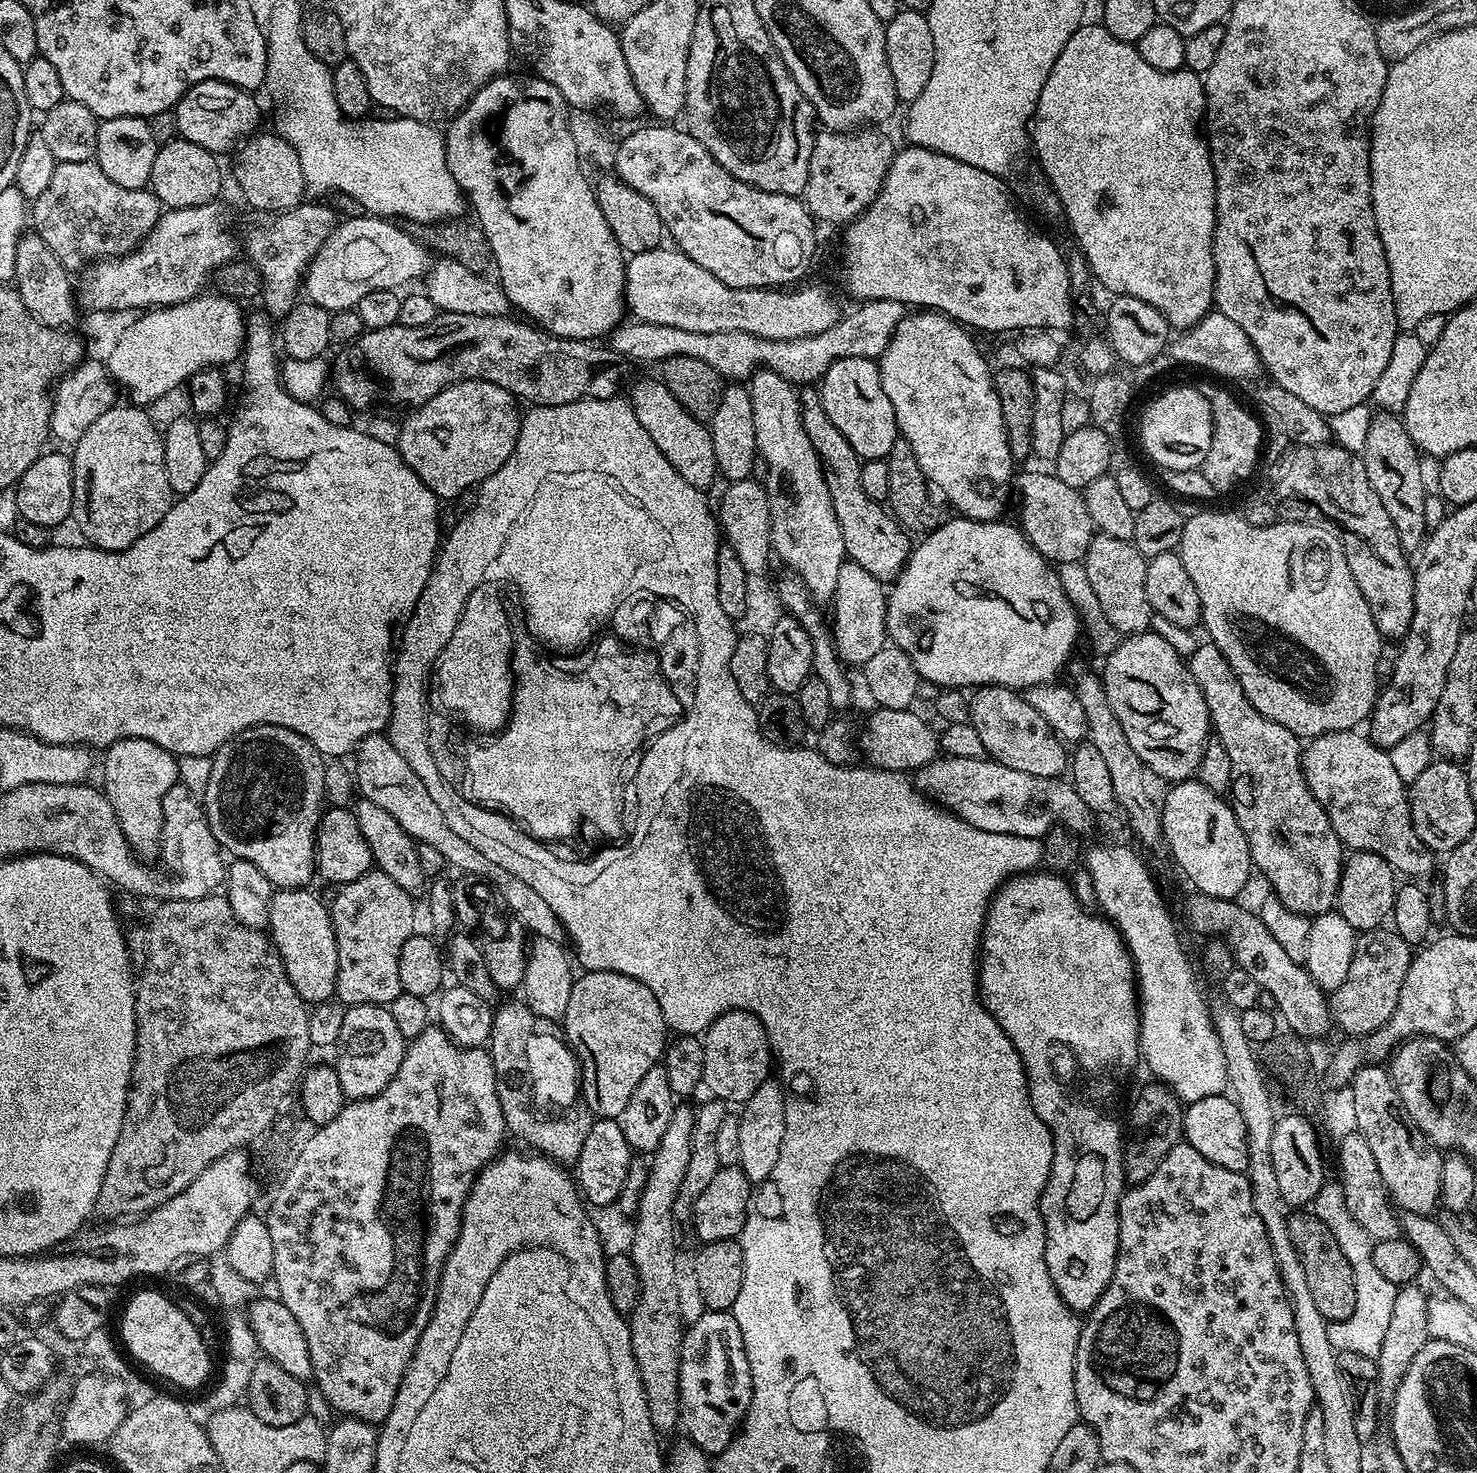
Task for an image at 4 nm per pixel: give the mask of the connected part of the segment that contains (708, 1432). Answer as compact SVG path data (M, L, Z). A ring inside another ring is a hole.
M701 1311L696 1321L687 1325L680 1355L680 1423L687 1439L694 1441L703 1452L718 1454L726 1450L726 1446L736 1437L744 1415L752 1401L752 1375L750 1362L746 1358L746 1350L742 1342L742 1330L738 1330L738 1322L734 1322L731 1311Z

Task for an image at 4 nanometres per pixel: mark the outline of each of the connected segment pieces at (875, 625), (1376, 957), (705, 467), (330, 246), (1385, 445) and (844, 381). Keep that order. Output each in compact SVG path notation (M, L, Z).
M845 559L844 565L838 569L838 586L830 601L831 608L830 628L834 633L834 644L838 649L839 659L845 665L863 666L866 662L870 662L870 658L874 658L874 654L878 654L878 650L882 650L889 643L888 623L886 622L888 592L881 580L874 578L874 574L870 574L870 570L862 570L862 566L858 566L858 562Z
M1381 926L1373 932L1357 935L1349 974L1337 989L1330 992L1328 1011L1332 1013L1333 1025L1350 1035L1347 1037L1367 1038L1371 1032L1377 1032L1388 1023L1394 1014L1394 1006L1398 1006L1398 994L1410 970L1413 955L1413 945L1387 927Z
M663 379L634 381L630 403L638 422L642 422L642 430L646 430L650 438L654 438L654 446L658 446L662 454L666 454L666 462L670 462L670 466L674 466L674 470L678 470L678 474L682 474L682 478L690 482L690 486L708 490L718 480L709 425L687 412L682 402L678 402L678 398L670 394Z
M359 215L337 223L302 277L303 291L308 291L307 299L330 314L355 309L359 300L374 290L403 289L403 284L419 281L430 267L429 249L418 243L411 231L403 232L399 223L388 218Z
M1377 411L1371 417L1366 442L1362 451L1366 478L1373 487L1374 494L1379 496L1390 519L1397 530L1398 542L1405 553L1419 553L1429 529L1424 510L1424 472L1420 469L1421 453L1413 443L1408 431L1404 429L1404 421L1391 411Z
M866 358L835 360L830 370L826 370L818 391L826 414L830 414L830 422L842 430L846 442L854 446L861 461L882 460L890 454L898 438L896 411L890 398L886 398L886 390L882 390L880 365L877 361Z

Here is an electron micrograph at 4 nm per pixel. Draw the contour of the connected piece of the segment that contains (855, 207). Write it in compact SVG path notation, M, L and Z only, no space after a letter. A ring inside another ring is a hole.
M864 126L859 130L824 130L817 135L810 154L808 181L802 193L802 199L808 211L817 221L825 220L828 224L847 226L859 216L863 216L865 210L876 201L876 196L882 190L894 155L891 138L880 131L884 130Z

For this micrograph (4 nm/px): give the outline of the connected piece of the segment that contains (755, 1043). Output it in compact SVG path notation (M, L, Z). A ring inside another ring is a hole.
M723 1012L703 1033L704 1079L703 1087L709 1088L717 1100L740 1106L751 1098L764 1080L769 1079L768 1067L773 1067L774 1053L768 1047L768 1035L762 1022L752 1012Z

